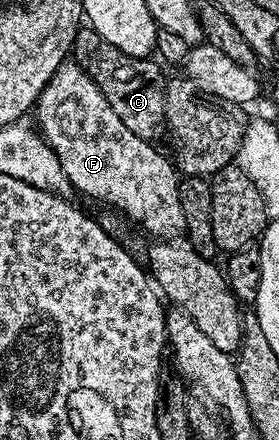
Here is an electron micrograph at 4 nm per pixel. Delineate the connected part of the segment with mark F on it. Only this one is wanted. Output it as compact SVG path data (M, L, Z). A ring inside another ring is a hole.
M67 62L59 66L56 74L48 82L48 86L44 86L44 90L38 95L37 112L39 124L37 127L50 149L56 154L56 158L60 158L60 166L70 180L71 189L75 193L83 192L94 200L103 200L104 203L119 208L114 210L121 213L123 217L126 215L128 219L135 220L144 231L151 232L151 237L172 240L185 233L178 189L180 173L175 161L171 157L169 160L164 153L157 152L151 141L132 134L132 130L128 130L128 126L120 122L116 110L108 106L96 82L92 82L92 78L84 74L80 65Z

